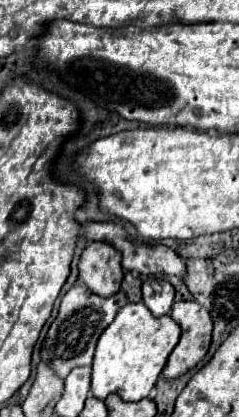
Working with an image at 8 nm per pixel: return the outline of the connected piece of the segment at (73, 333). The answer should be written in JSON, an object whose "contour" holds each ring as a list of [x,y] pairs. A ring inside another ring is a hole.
{"contour":[[[77,284],[73,286],[61,300],[61,308],[59,314],[55,318],[55,322],[51,324],[47,338],[45,338],[45,360],[47,364],[61,376],[65,378],[73,368],[77,366],[91,366],[93,362],[93,352],[95,352],[95,344],[97,338],[101,336],[101,332],[113,322],[115,314],[119,308],[123,308],[127,304],[127,296],[123,292],[117,292],[109,298],[101,298],[93,292],[87,290],[85,284]]]}

